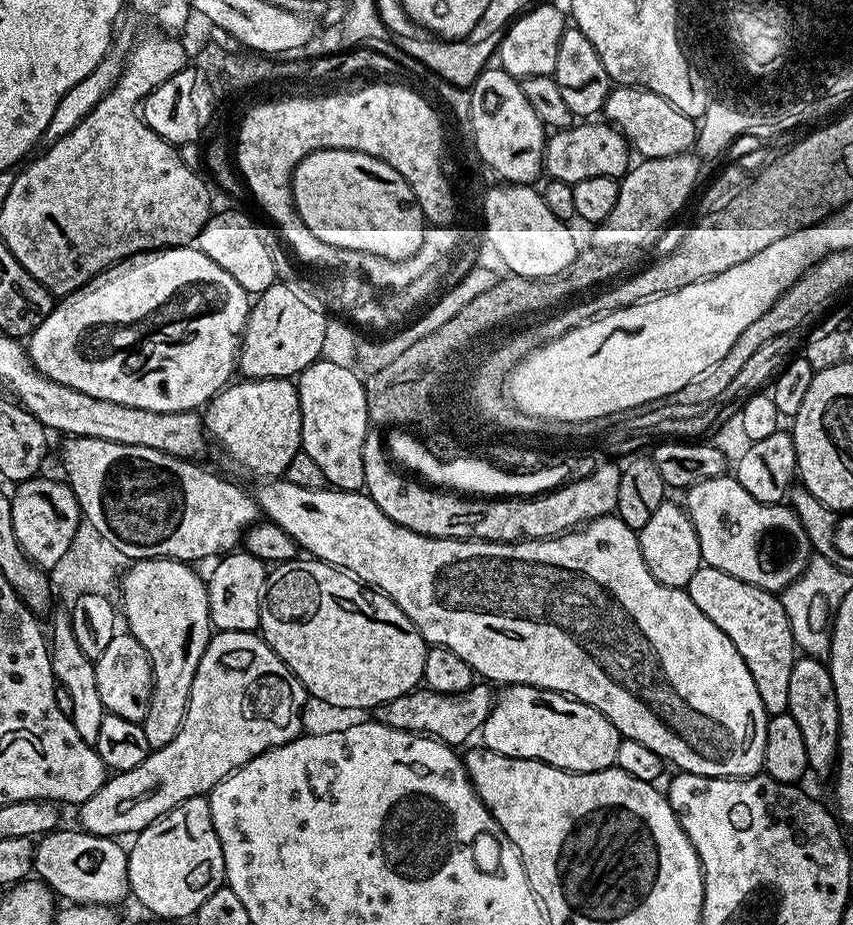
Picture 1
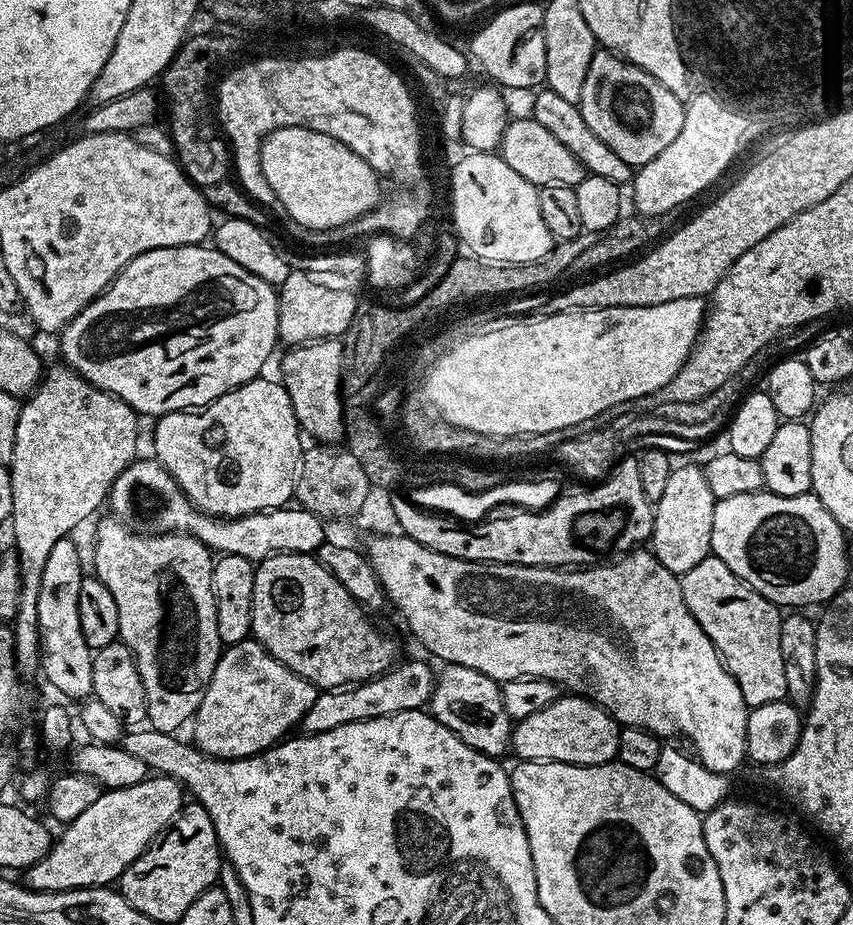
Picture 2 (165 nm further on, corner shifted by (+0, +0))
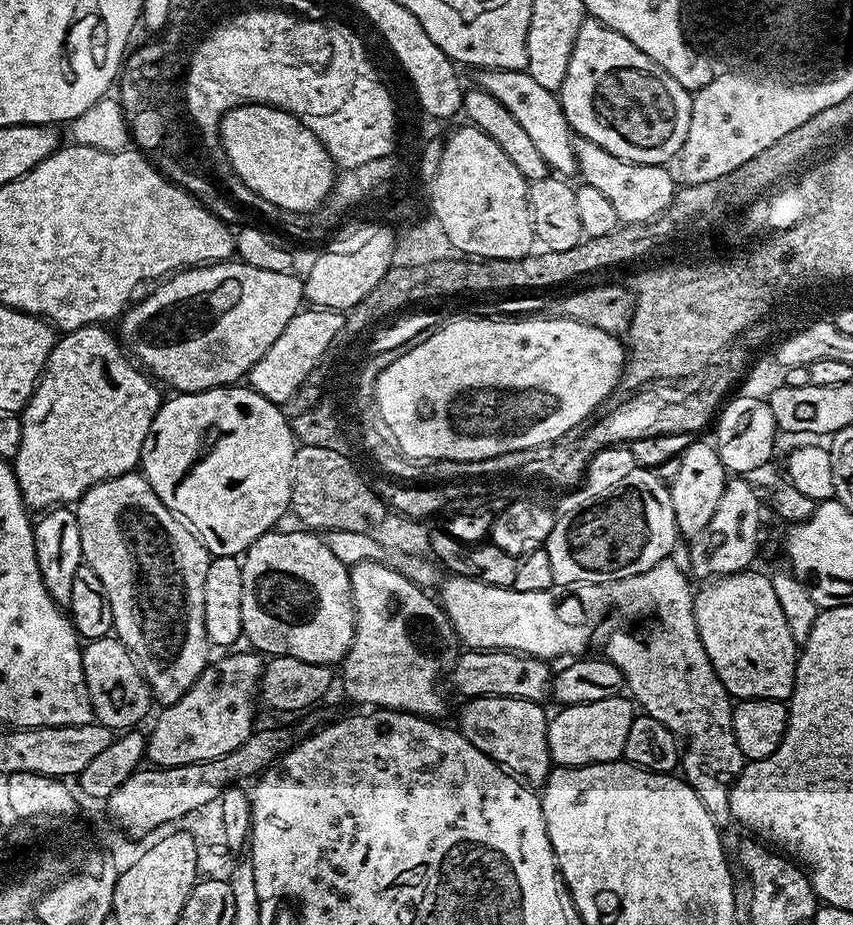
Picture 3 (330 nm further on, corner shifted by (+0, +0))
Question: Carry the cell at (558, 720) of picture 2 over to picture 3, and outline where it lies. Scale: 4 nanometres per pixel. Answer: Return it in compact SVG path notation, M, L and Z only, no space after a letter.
M627 695L602 698L602 702L570 704L561 707L559 711L560 713L557 716L553 715L548 722L548 749L557 765L579 769L584 764L611 764L623 757L626 734L630 730L630 722L634 715L633 701Z

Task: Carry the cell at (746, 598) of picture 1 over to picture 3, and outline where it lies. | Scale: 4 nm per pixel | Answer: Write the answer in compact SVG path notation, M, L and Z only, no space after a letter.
M745 570L734 572L729 576L717 576L709 579L704 588L695 593L694 622L698 626L698 638L702 638L702 646L714 666L716 676L722 682L729 697L741 700L783 700L792 699L792 691L796 685L796 661L798 645L790 634L790 626L786 622L786 614L782 614L782 605L774 594L771 575Z

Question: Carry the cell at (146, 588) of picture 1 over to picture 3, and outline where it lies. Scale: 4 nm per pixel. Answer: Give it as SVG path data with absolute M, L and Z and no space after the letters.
M136 470L122 474L118 478L98 482L93 488L86 490L86 494L81 500L76 501L74 511L78 518L78 530L82 534L83 563L92 568L94 574L98 574L99 580L102 581L102 586L106 586L106 594L110 598L110 610L114 610L112 626L115 639L121 640L135 656L141 672L144 673L144 680L148 684L149 690L152 691L153 701L160 706L178 702L178 698L182 698L182 694L186 694L186 690L190 690L190 686L194 686L194 682L198 682L198 678L210 663L210 655L208 656L210 645L206 634L206 602L202 602L202 590L206 582L206 570L210 559L208 551L195 532L176 513L164 505L162 498L158 498L158 494L154 494L150 482Z

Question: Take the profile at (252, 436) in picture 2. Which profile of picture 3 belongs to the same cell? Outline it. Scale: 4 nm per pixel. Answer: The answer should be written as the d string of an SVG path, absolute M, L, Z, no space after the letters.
M229 386L226 388L211 388L205 392L182 392L172 394L172 397L165 399L160 405L158 414L150 426L150 434L144 443L144 455L142 457L142 475L150 482L154 494L162 498L167 508L176 513L189 528L195 532L197 538L204 544L209 557L213 556L234 556L239 557L247 552L253 542L259 536L266 535L273 531L276 524L283 518L284 512L289 511L292 503L292 467L294 466L294 454L298 447L298 441L292 434L290 420L283 416L281 405L267 400L262 394L255 392L250 386Z

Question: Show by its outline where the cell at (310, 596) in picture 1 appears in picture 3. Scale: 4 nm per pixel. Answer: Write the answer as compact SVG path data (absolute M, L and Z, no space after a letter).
M280 531L259 536L243 553L240 565L243 635L246 640L248 636L255 651L269 652L272 658L293 656L312 664L339 665L352 649L356 633L349 565L338 562L315 531Z

